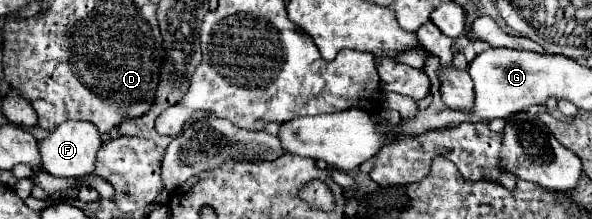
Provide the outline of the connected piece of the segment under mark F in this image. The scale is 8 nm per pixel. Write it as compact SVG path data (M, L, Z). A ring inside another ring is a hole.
M70 120L60 124L48 138L40 140L38 144L42 152L42 170L50 172L52 176L80 178L96 170L96 152L102 148L102 134L92 122Z

